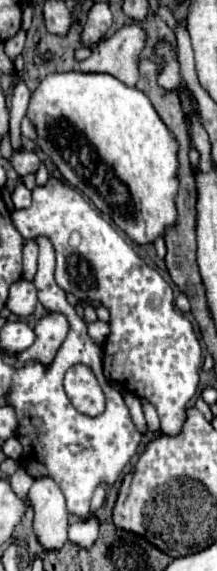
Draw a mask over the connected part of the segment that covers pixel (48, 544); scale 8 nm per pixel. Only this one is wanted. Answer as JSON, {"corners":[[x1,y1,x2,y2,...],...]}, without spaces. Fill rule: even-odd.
{"corners":[[53,477,35,479,29,493,29,503,35,509,33,529,45,549,61,549,67,541,67,507,65,497]]}

